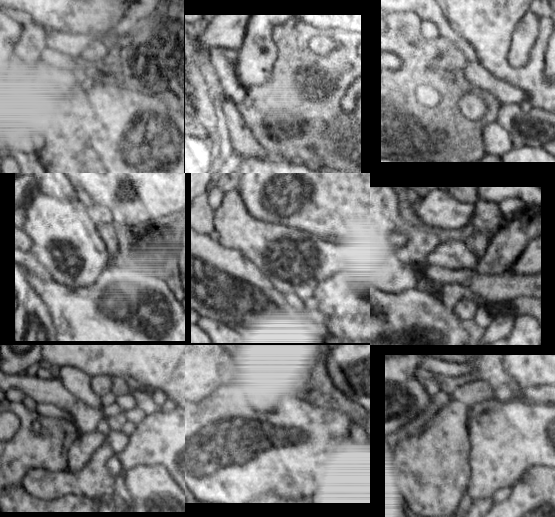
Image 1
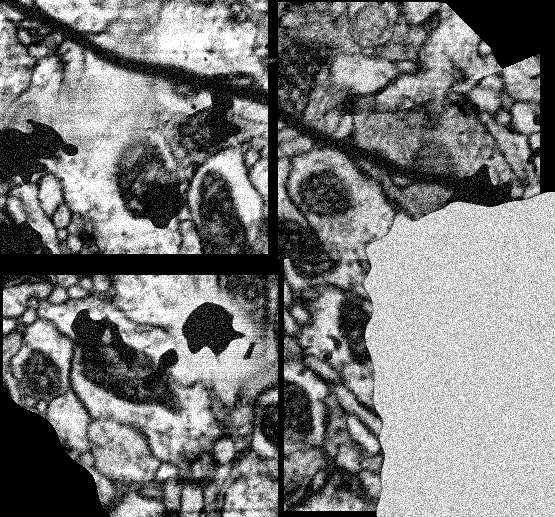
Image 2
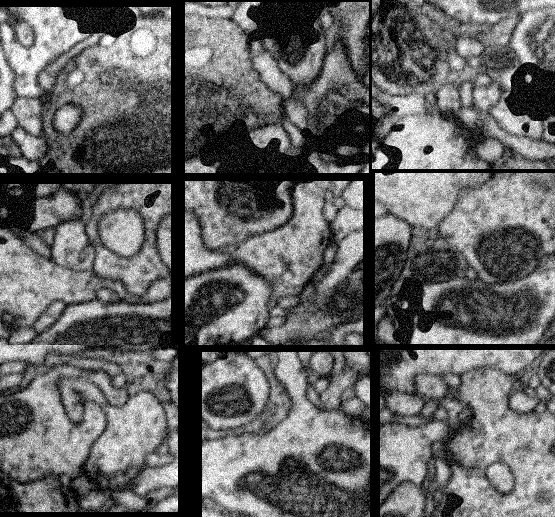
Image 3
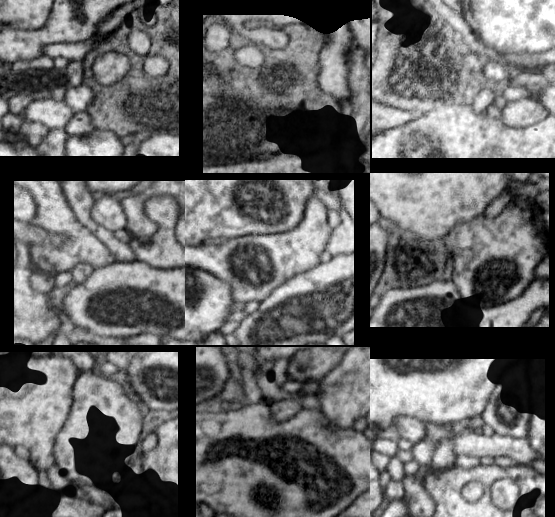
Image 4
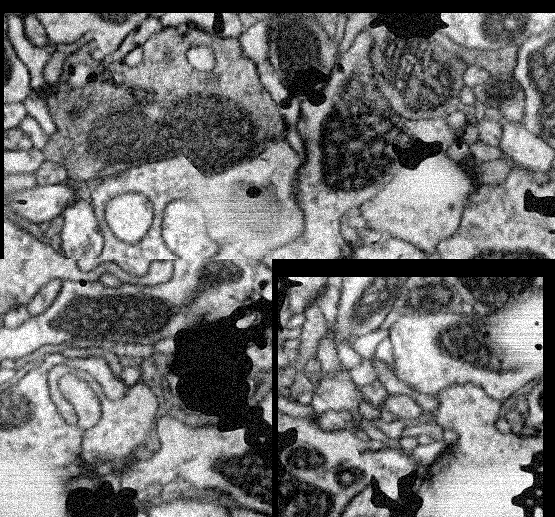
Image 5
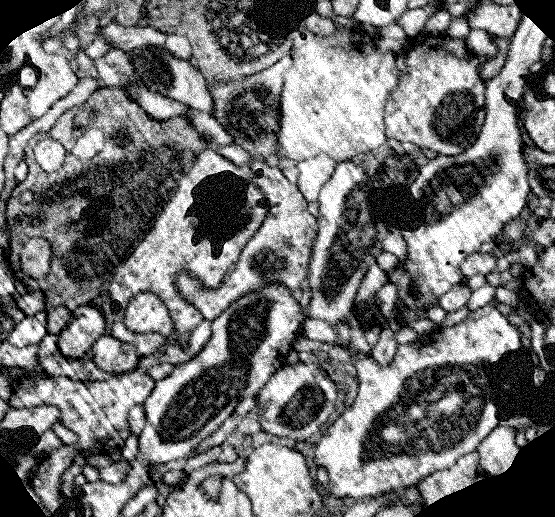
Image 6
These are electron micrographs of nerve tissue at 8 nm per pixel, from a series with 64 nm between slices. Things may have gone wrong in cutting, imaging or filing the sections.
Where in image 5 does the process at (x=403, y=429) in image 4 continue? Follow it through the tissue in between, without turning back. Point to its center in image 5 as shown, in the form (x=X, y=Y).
(x=403, y=407)

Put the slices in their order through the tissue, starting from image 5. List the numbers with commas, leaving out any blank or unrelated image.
5, 3, 6, 4, 1, 2

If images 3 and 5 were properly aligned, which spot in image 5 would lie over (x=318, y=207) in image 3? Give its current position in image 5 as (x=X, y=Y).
(x=335, y=222)

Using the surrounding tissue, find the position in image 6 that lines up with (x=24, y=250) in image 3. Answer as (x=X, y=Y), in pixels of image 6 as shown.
(x=75, y=386)

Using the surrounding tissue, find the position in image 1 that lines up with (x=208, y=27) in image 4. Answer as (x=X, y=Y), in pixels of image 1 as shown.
(x=414, y=21)

